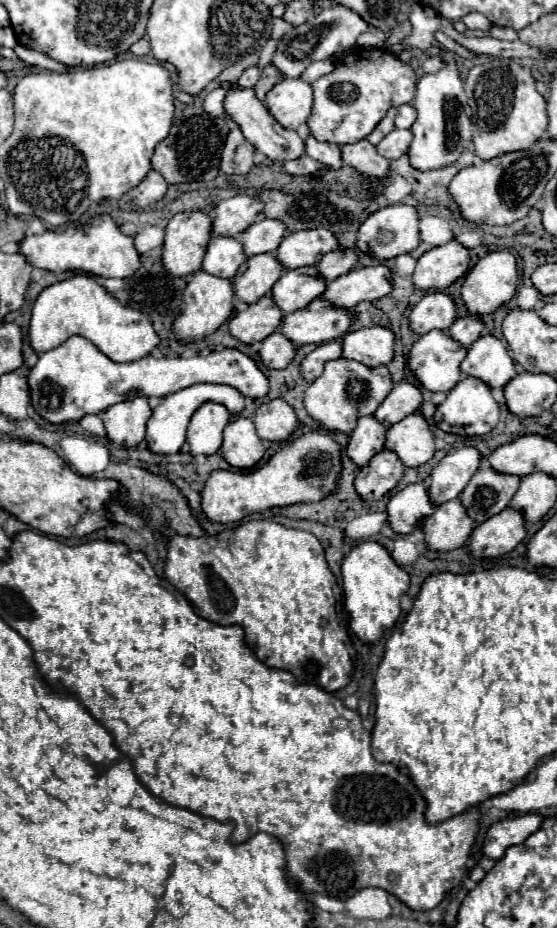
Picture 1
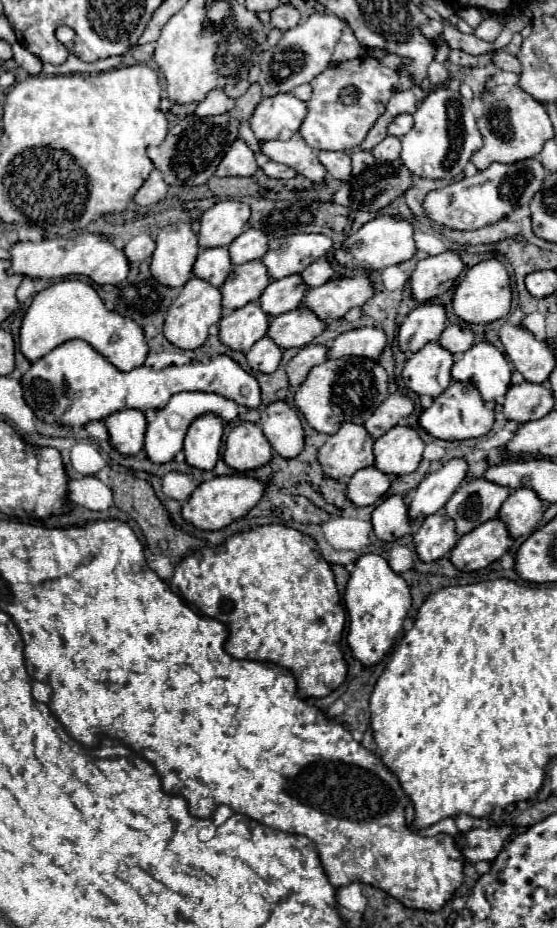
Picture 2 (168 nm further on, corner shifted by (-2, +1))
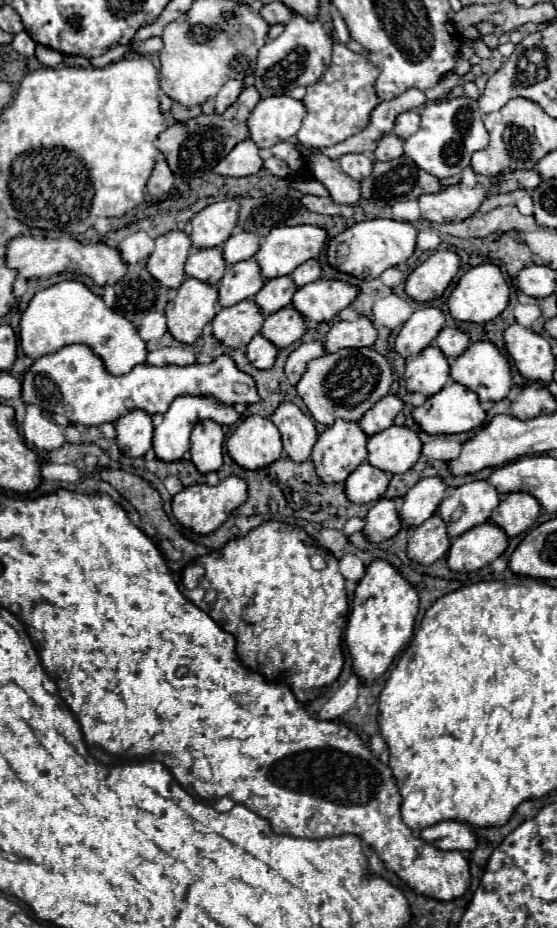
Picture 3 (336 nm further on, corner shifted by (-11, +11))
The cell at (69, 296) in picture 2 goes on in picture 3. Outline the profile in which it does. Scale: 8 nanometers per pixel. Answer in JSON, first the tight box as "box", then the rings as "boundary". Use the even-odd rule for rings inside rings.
{"box":[19,279,147,377],"boundary":[[[71,279],[35,293],[21,315],[19,339],[23,353],[31,359],[55,353],[65,345],[87,345],[101,359],[105,371],[117,377],[129,373],[135,365],[145,363],[147,357],[145,343],[141,341],[135,325],[111,311],[103,299],[93,295],[83,283]]]}

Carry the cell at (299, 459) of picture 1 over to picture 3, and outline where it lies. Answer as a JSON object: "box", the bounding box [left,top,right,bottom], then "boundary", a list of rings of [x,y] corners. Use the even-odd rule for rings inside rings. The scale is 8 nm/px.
{"box":[171,475,247,535],"boundary":[[[231,475],[225,481],[221,481],[217,487],[211,487],[205,483],[185,487],[181,493],[177,493],[173,497],[171,513],[177,519],[177,523],[183,525],[185,529],[191,529],[193,533],[199,533],[199,535],[209,535],[231,515],[233,509],[237,509],[241,503],[245,503],[245,499],[247,499],[247,483],[243,479]]]}

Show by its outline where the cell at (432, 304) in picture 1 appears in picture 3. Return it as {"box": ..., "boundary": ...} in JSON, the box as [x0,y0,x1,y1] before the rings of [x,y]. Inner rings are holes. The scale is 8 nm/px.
{"box":[395,307,445,359],"boundary":[[[435,307],[417,309],[401,327],[395,339],[395,351],[407,359],[429,347],[445,325],[445,315]]]}

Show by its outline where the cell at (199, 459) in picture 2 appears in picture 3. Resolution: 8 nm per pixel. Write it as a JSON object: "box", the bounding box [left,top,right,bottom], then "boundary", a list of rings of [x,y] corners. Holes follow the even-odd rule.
{"box":[191,421,223,473],"boundary":[[[201,421],[191,433],[191,461],[199,473],[219,471],[223,465],[223,429],[215,421]]]}

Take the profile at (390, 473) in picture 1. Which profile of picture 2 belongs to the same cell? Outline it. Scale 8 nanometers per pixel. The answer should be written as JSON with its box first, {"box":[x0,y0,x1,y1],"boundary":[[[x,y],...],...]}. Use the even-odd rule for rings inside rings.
{"box":[348,467,390,505],"boundary":[[[372,467],[360,469],[348,481],[348,497],[354,505],[374,505],[390,489],[390,475]]]}

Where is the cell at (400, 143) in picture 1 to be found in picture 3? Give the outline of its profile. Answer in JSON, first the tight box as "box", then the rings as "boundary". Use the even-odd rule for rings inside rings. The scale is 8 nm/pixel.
{"box":[375,133,403,161],"boundary":[[[393,133],[385,135],[379,141],[377,149],[375,149],[375,159],[377,161],[393,161],[393,159],[397,159],[401,155],[403,155],[403,141]]]}

